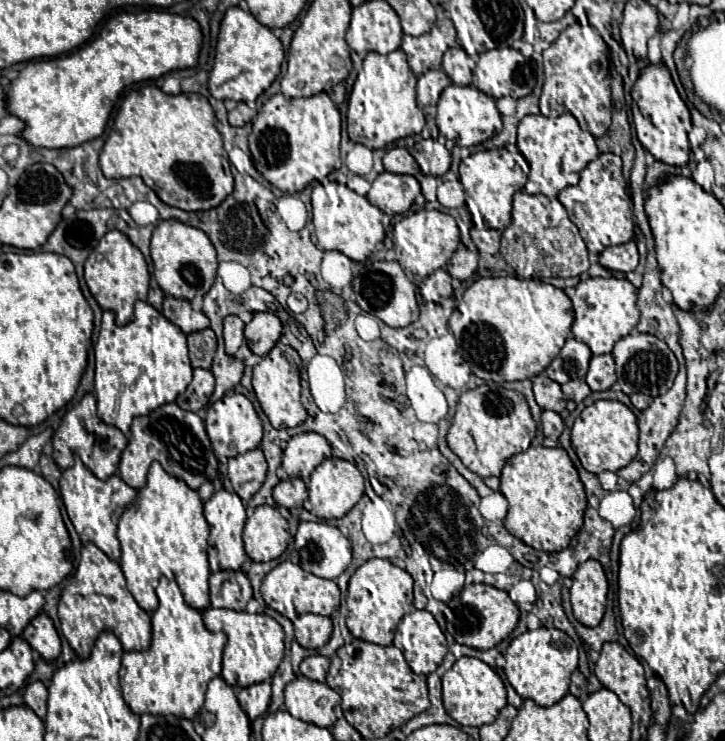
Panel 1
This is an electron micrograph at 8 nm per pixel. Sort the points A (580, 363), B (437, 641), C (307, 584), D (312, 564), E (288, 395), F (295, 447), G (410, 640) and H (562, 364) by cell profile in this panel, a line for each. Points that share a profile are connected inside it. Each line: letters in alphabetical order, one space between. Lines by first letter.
A H
B G
C
D
E
F

